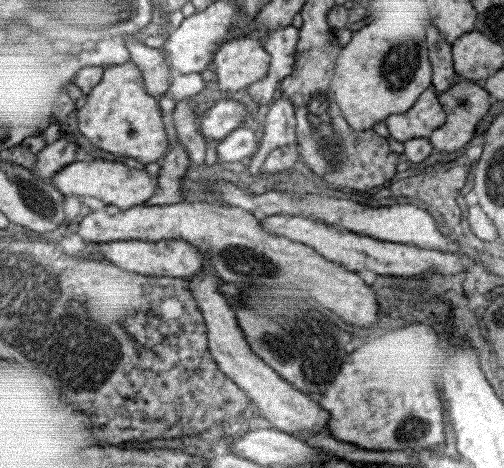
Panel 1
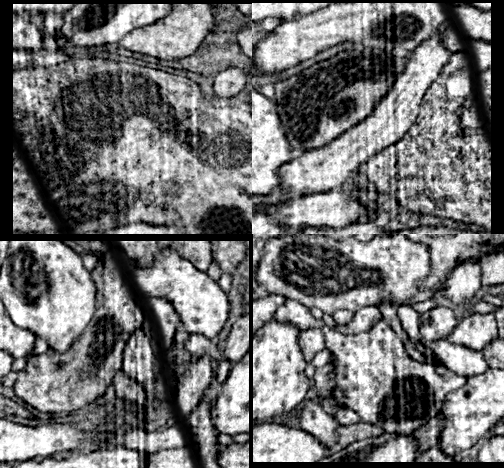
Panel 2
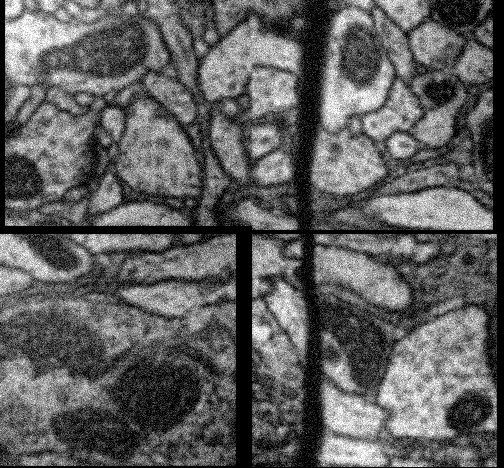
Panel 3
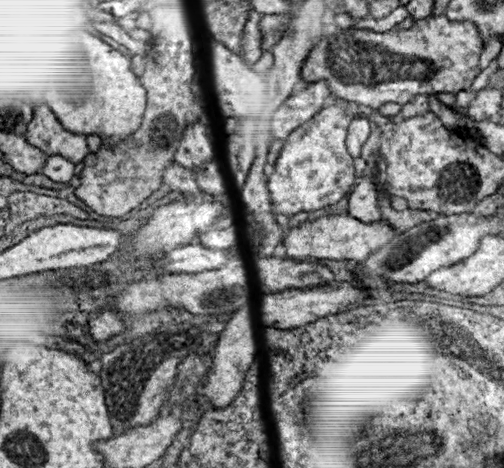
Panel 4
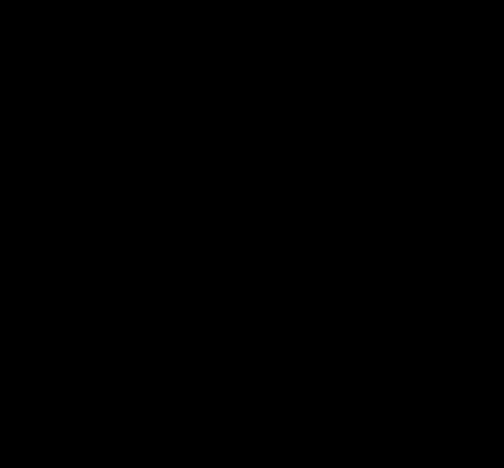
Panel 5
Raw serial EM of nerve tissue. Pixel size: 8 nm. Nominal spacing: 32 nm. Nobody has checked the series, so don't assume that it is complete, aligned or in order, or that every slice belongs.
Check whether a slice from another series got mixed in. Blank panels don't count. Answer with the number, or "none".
none

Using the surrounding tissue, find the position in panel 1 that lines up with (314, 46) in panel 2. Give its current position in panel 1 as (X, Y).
(319, 290)

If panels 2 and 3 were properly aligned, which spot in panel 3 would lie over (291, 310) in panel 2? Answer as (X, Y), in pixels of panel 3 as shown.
(136, 91)

